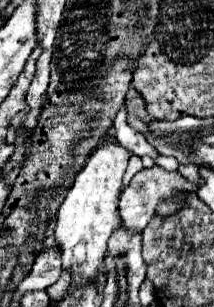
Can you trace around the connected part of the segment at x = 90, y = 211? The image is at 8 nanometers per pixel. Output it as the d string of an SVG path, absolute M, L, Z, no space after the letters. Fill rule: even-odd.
M117 141L97 147L87 159L85 167L77 173L73 187L67 191L55 225L55 241L59 247L59 257L63 263L63 273L69 273L77 279L77 285L89 285L97 281L99 269L105 261L107 241L123 225L119 217L119 195L123 189L123 173L127 169L129 151L123 149Z

